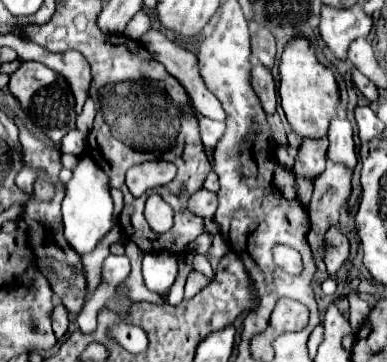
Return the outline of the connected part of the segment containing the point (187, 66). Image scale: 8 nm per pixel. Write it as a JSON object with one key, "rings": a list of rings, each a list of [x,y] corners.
{"rings":[[[149,30],[147,34],[143,34],[143,36],[141,36],[141,42],[143,42],[145,48],[151,52],[151,56],[155,56],[155,60],[159,60],[159,62],[165,66],[165,70],[181,82],[181,86],[183,86],[185,92],[189,94],[191,104],[193,104],[193,108],[195,108],[197,112],[201,112],[203,116],[207,116],[207,118],[211,118],[211,120],[219,120],[219,122],[225,122],[225,120],[227,120],[227,112],[225,112],[223,106],[219,104],[217,96],[215,96],[213,92],[209,92],[209,88],[207,88],[207,84],[205,84],[201,72],[199,72],[199,60],[197,60],[197,56],[195,56],[193,52],[189,52],[189,50],[185,50],[183,46],[179,46],[179,44],[175,44],[175,42],[171,42],[171,40],[167,40],[167,38],[165,38],[161,32],[157,32],[157,30]]]}

